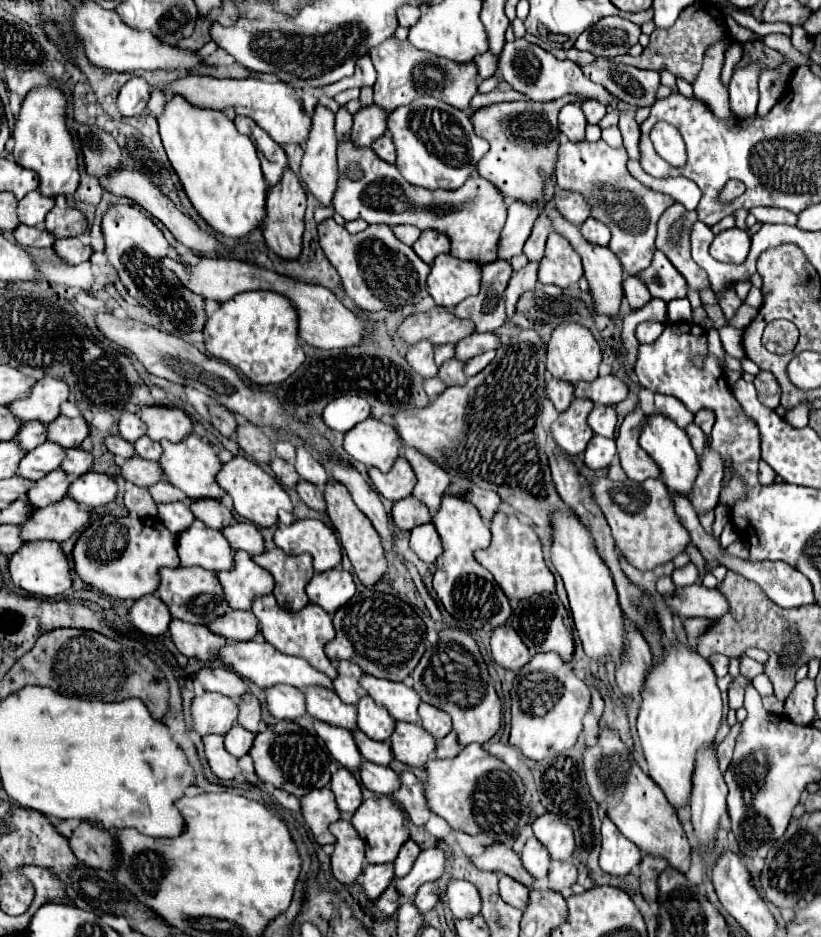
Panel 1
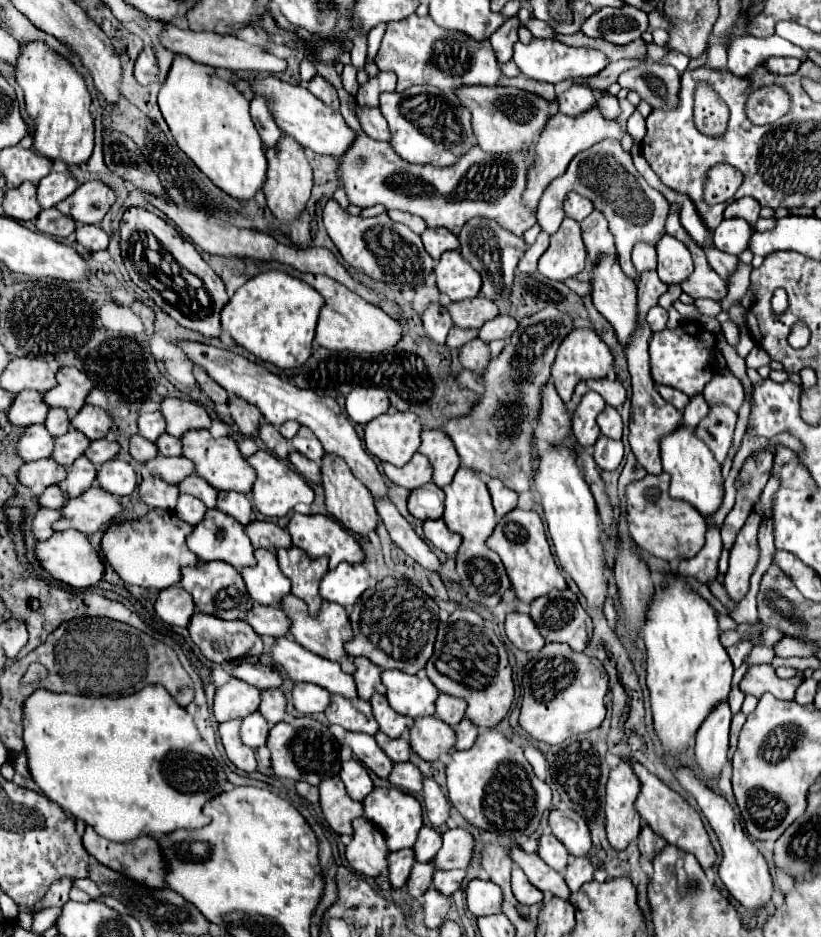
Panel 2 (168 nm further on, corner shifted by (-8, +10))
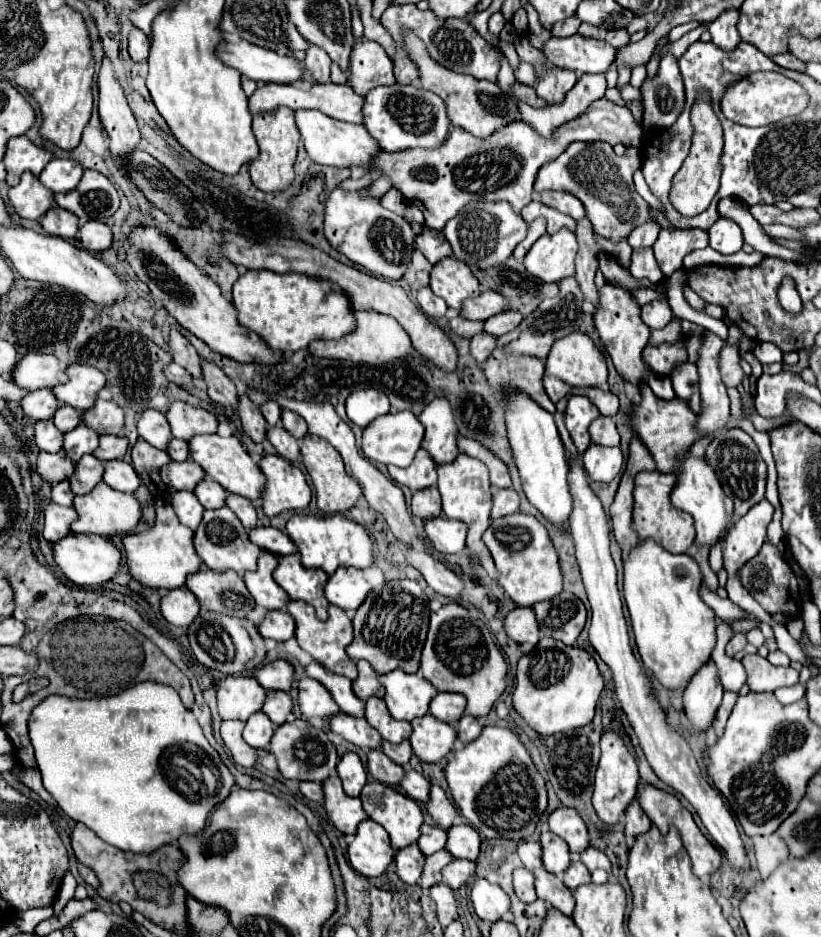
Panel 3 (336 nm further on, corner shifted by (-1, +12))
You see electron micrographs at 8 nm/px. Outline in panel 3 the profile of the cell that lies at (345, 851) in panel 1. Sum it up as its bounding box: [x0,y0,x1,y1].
[347,819,395,877]

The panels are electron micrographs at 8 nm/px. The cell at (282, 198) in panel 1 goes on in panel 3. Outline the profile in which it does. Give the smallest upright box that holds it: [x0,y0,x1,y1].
[249,107,299,193]

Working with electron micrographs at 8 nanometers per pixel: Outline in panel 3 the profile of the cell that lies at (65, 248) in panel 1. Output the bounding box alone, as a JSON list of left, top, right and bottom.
[77,221,111,251]

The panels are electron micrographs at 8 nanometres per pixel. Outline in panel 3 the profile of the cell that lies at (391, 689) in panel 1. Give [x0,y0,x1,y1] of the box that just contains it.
[379,669,437,721]

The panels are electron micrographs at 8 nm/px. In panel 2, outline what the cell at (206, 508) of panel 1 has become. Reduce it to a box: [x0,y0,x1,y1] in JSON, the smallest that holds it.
[216,491,252,525]

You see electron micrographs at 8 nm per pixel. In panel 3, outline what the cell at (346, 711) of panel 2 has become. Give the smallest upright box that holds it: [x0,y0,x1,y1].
[329,711,381,749]

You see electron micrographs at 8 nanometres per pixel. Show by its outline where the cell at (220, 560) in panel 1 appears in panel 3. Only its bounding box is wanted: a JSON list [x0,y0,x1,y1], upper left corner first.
[195,507,261,573]

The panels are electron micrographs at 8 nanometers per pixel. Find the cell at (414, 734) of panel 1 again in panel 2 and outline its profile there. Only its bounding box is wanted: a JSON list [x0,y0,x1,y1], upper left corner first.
[410,717,456,761]

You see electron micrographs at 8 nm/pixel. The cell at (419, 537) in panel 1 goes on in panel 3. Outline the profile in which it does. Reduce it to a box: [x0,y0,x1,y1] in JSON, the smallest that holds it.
[425,517,467,553]

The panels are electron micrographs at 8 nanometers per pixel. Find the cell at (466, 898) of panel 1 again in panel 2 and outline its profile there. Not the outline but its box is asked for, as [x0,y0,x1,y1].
[466,879,504,917]

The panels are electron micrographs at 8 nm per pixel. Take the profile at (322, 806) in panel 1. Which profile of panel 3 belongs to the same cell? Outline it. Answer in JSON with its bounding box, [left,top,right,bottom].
[323,773,367,835]

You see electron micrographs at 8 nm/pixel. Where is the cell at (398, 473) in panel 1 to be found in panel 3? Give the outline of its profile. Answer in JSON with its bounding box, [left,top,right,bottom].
[387,449,437,491]

